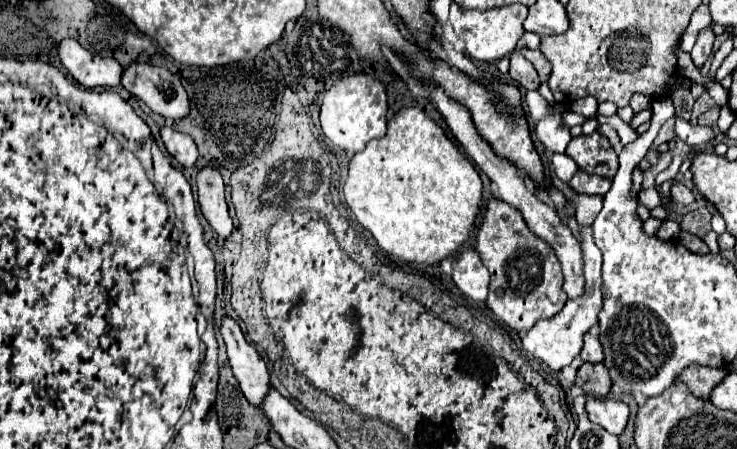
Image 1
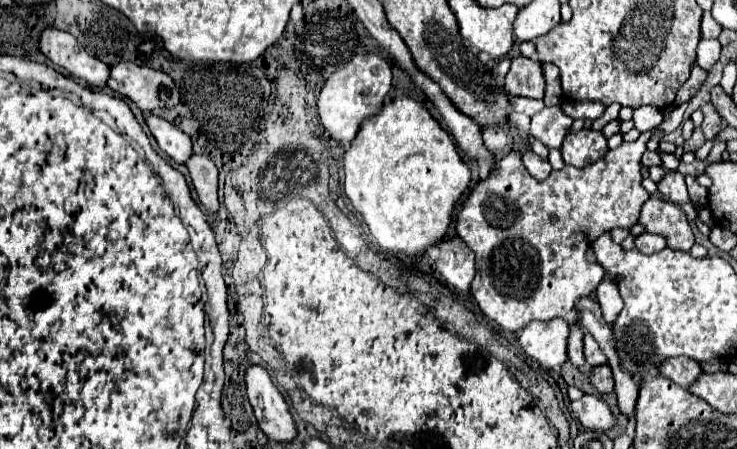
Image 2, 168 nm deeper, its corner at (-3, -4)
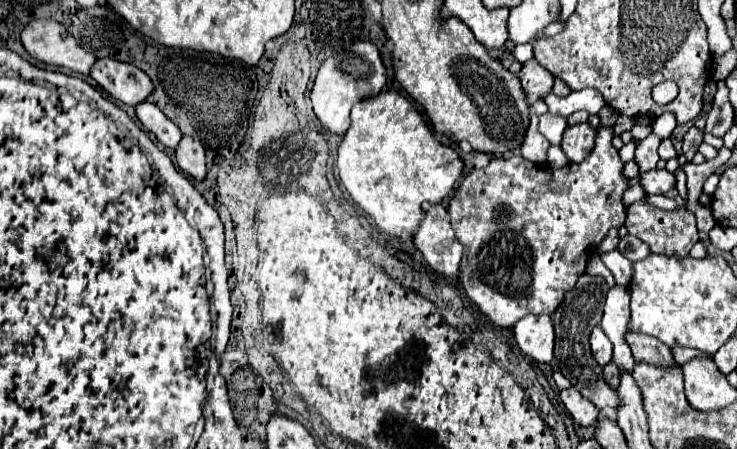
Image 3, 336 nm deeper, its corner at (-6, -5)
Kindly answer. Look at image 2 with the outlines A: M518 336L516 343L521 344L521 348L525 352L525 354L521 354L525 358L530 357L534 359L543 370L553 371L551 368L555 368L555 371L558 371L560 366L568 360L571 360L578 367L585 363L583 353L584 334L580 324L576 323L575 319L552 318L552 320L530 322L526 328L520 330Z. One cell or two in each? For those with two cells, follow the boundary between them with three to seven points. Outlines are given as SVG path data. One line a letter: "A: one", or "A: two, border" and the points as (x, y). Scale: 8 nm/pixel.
A: two, border (571, 320), (567, 340), (567, 354), (570, 359)

